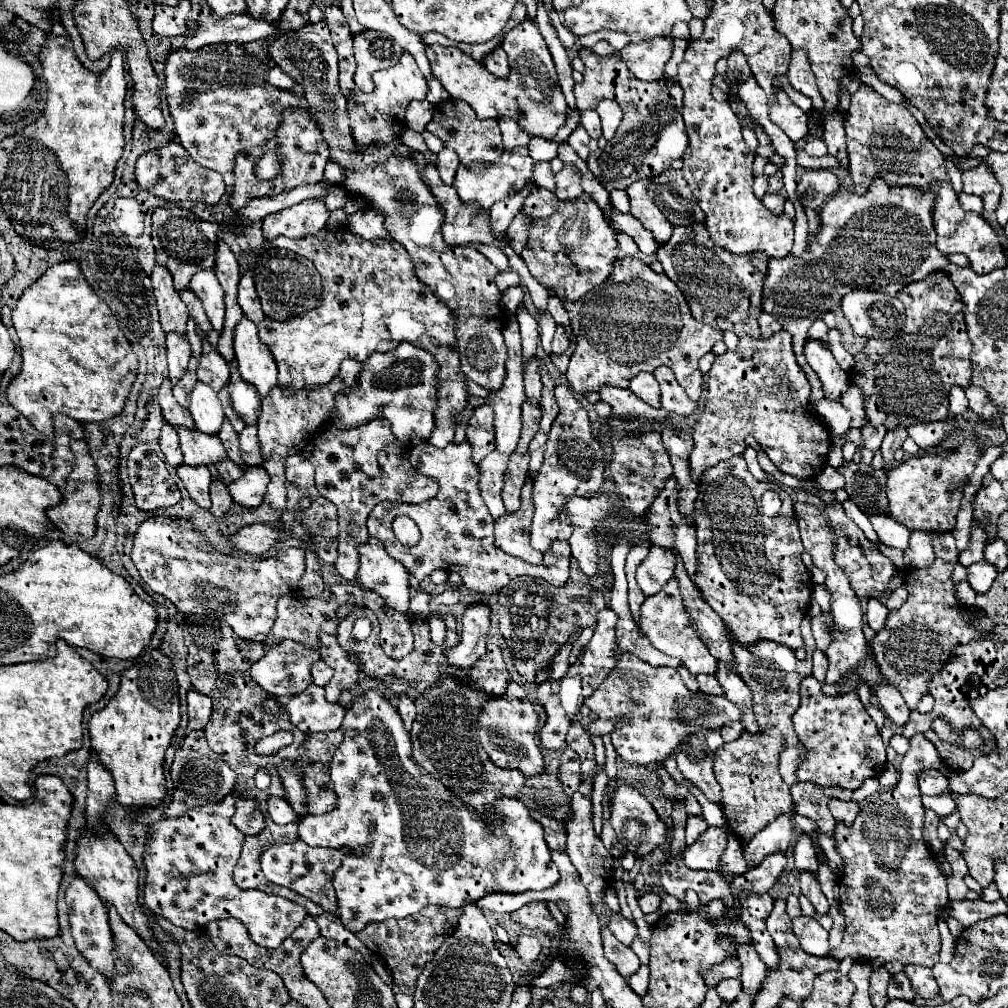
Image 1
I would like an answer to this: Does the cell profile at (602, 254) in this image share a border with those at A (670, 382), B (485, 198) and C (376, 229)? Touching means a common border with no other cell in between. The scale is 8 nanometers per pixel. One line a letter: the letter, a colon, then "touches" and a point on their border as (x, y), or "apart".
A: apart
B: apart
C: apart

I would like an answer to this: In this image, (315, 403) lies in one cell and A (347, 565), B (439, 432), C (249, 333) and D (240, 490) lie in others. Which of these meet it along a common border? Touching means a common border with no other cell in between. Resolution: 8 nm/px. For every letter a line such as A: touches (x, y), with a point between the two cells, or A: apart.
A: touches (310, 439)
B: touches (323, 384)
C: touches (270, 390)
D: touches (268, 483)

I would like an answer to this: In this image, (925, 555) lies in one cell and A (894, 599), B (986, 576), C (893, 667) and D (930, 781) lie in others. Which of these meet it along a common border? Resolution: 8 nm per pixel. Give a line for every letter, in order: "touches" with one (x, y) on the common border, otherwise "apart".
A: apart
B: apart
C: touches (933, 556)
D: apart

